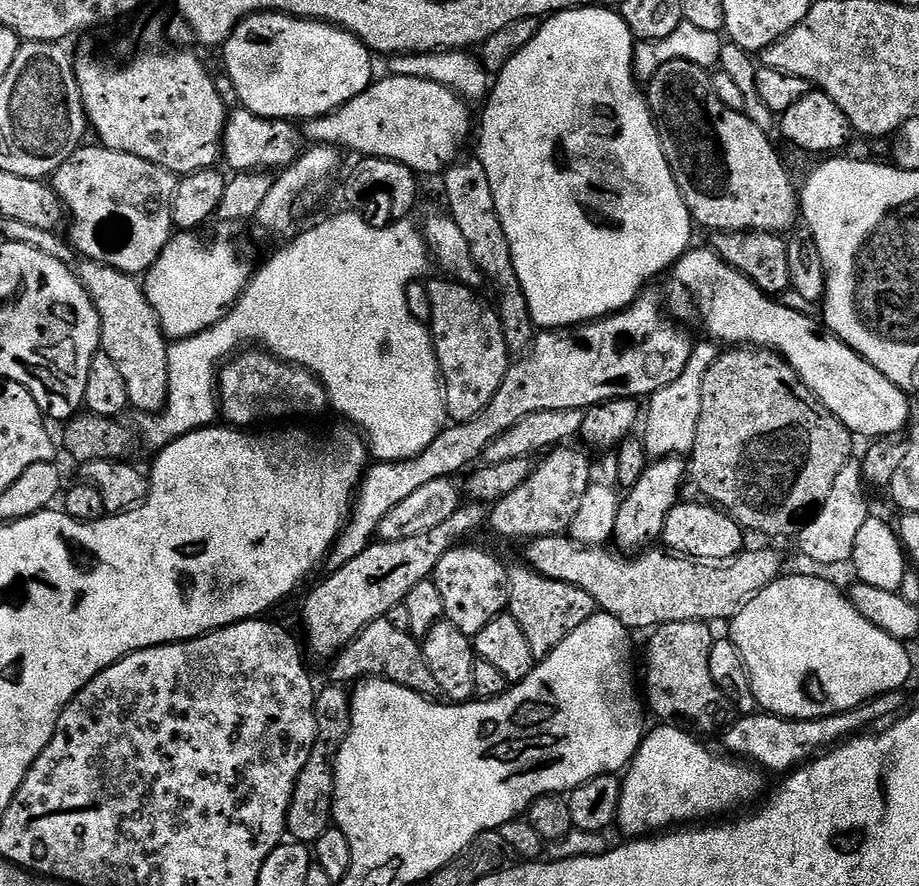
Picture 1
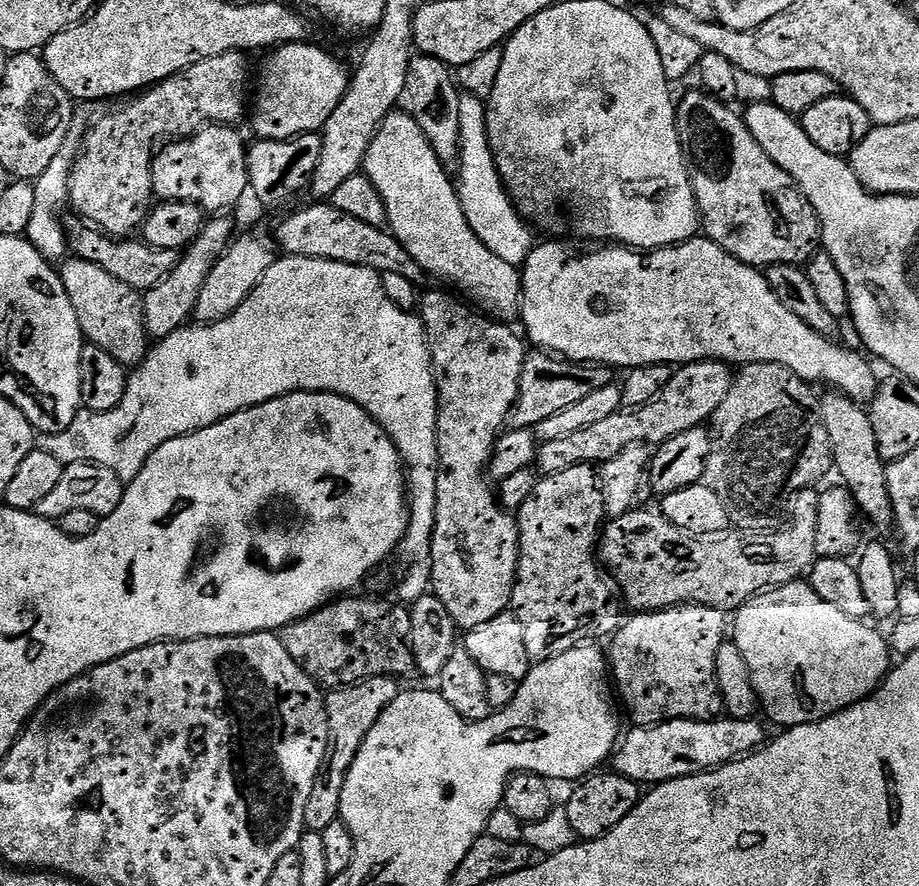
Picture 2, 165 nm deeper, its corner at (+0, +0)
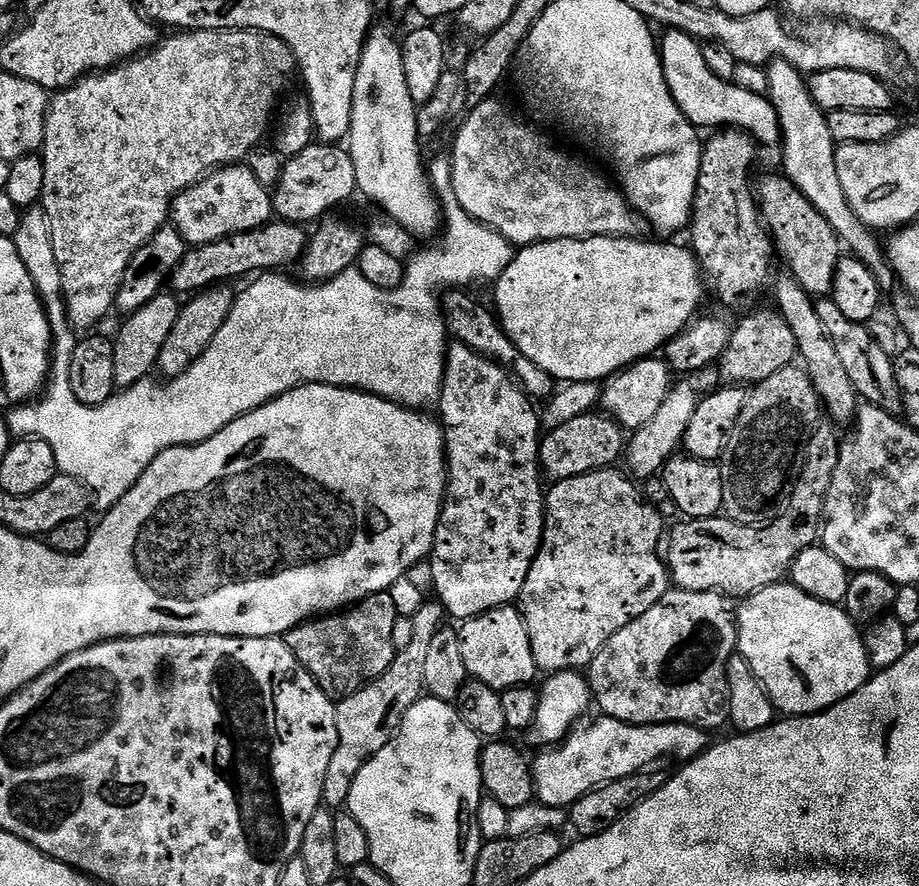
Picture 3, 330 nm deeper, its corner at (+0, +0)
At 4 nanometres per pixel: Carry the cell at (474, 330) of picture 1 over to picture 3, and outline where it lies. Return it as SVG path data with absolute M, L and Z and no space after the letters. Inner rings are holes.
M449 343L448 355L444 357L444 381L438 401L438 423L444 430L444 450L448 461L448 490L444 493L444 505L440 511L438 530L434 534L434 542L430 553L432 566L432 588L436 592L435 599L444 607L445 613L456 622L473 620L483 612L495 608L503 608L519 601L520 591L526 582L526 574L530 574L530 566L540 549L544 537L544 498L546 484L540 470L540 441L542 439L542 416L537 405L533 403L527 392L516 383L511 371L495 364L490 358L470 350L470 346Z

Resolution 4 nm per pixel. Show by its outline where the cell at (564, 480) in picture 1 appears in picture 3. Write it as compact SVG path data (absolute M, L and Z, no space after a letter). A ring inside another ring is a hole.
M615 467L603 468L597 472L582 474L578 478L557 480L547 489L544 498L544 537L538 554L530 566L530 574L526 574L526 582L522 586L518 601L520 617L524 619L524 625L530 634L530 650L534 654L536 667L541 673L551 674L587 669L598 654L598 650L602 650L602 646L606 646L606 642L610 642L610 638L614 638L614 634L618 634L618 630L622 630L622 626L630 626L630 622L634 622L634 618L642 618L642 614L646 614L646 610L650 610L650 606L654 606L654 602L658 602L670 591L670 573L667 563L662 559L661 553L660 556L656 553L656 547L659 544L661 547L666 536L666 528L664 532L666 520L660 515L657 508L648 504L643 491L637 486L635 488L631 484L633 481L623 471L621 471L622 473L616 471Z

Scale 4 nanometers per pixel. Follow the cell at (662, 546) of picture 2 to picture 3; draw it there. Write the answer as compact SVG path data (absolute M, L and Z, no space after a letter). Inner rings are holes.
M821 422L816 425L816 429L812 432L810 442L804 451L804 468L800 472L800 477L796 483L796 489L792 492L792 499L788 501L783 512L776 517L774 522L769 522L763 526L749 526L746 524L739 524L737 520L729 520L723 515L712 516L708 520L688 520L687 522L680 522L676 529L671 529L670 535L666 540L666 548L668 544L668 556L666 552L666 563L670 573L670 580L673 585L682 590L694 590L695 592L722 592L729 598L747 598L753 596L756 592L762 591L763 588L768 588L772 584L779 584L792 571L792 563L798 554L802 554L802 550L813 547L817 543L822 527L822 517L825 515L828 503L826 502L826 494L830 494L830 482L834 478L834 470L838 466L838 454L840 453L840 445L842 443L842 436L839 436L837 425L831 422Z

